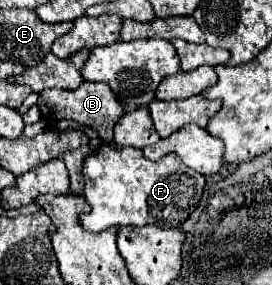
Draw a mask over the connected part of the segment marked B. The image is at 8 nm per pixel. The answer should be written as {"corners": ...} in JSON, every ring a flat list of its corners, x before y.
{"corners":[[83,82,75,90,43,90,39,94,39,108,43,116,55,118,55,120,75,120,81,126,87,126,99,134,101,142,113,142,113,128,117,120,123,116,123,106,119,104,117,96,113,96,113,90,107,84,93,84]]}

